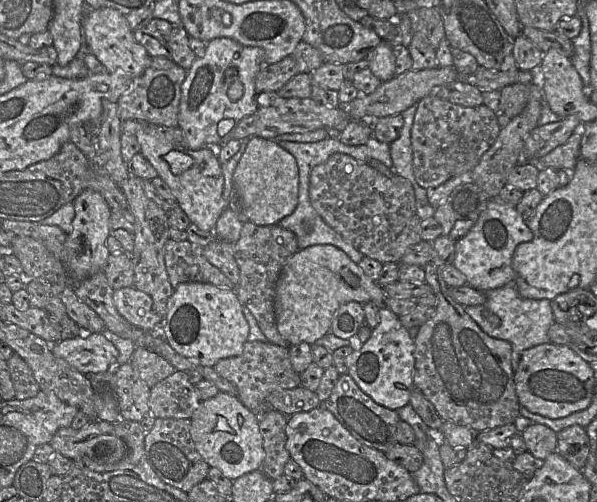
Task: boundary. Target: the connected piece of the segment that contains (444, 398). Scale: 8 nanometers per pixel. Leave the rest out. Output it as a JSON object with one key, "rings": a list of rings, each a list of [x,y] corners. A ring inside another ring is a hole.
{"rings":[[[443,234],[431,243],[435,248],[436,256],[423,269],[425,283],[431,287],[438,304],[434,316],[419,328],[414,339],[414,389],[422,392],[444,421],[468,427],[475,432],[512,424],[520,415],[521,408],[515,389],[512,346],[505,340],[493,338],[485,333],[467,314],[465,307],[449,296],[449,289],[454,287],[446,284],[442,271],[453,263],[456,241]]]}

